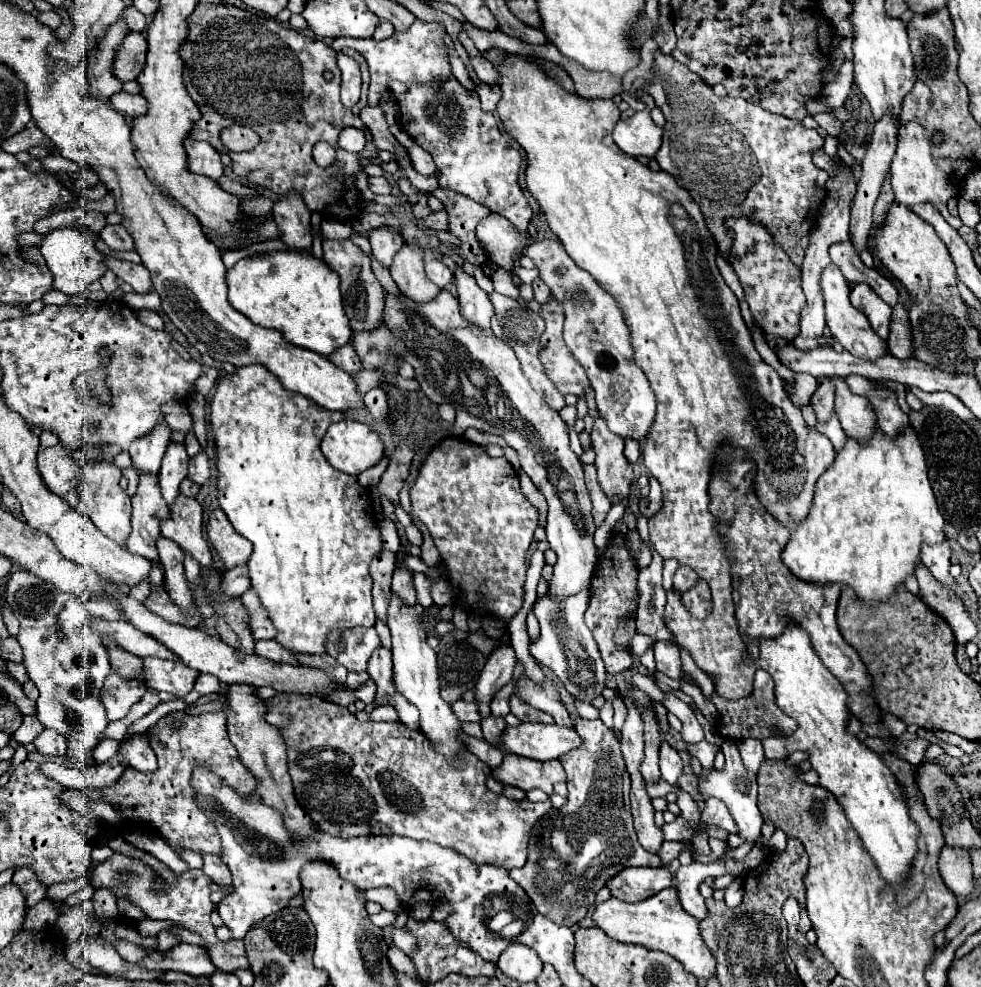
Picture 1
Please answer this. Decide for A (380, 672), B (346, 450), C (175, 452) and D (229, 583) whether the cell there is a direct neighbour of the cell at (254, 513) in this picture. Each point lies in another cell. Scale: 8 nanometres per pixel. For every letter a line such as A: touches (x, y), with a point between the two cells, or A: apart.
A: touches (370, 657)
B: touches (325, 456)
C: apart
D: touches (248, 576)

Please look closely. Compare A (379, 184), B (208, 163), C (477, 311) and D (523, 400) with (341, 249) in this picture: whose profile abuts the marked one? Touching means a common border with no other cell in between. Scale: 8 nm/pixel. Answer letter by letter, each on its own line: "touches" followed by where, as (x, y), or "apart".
A: apart
B: apart
C: apart
D: touches (384, 306)

